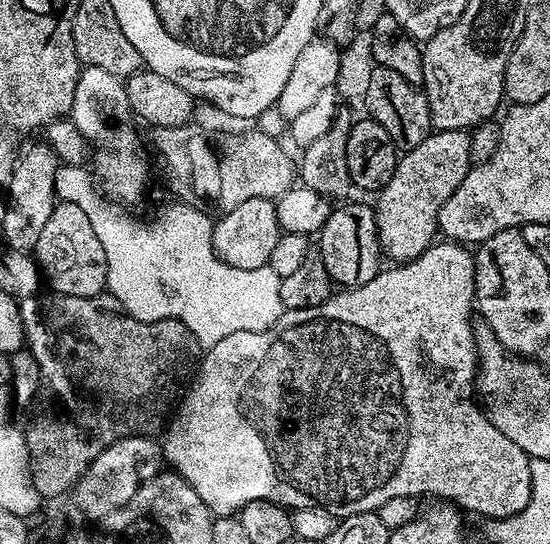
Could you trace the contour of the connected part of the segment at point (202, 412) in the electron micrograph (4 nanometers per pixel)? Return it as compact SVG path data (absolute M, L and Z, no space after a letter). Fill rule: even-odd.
M440 240L424 250L413 262L392 264L389 267L389 270L388 267L381 269L374 280L366 284L333 293L318 308L285 310L270 328L258 332L233 332L203 351L194 381L187 387L163 431L162 458L167 465L168 462L172 465L169 467L175 473L188 481L198 496L202 496L202 504L206 504L213 515L236 516L246 504L254 500L266 500L296 510L322 508L342 519L367 510L379 511L380 506L386 504L386 500L394 500L394 496L416 498L420 494L437 494L437 499L454 500L461 511L473 510L484 518L499 520L522 512L522 508L530 504L533 463L528 454L518 448L518 444L506 440L506 436L502 436L502 432L490 424L487 413L474 401L474 391L478 386L478 363L476 332L472 322L476 301L476 260L473 251L467 245ZM419 390L424 391L420 394L420 402L415 402ZM428 390L444 391L432 398ZM448 390L456 390L456 403L453 406L452 394Z

